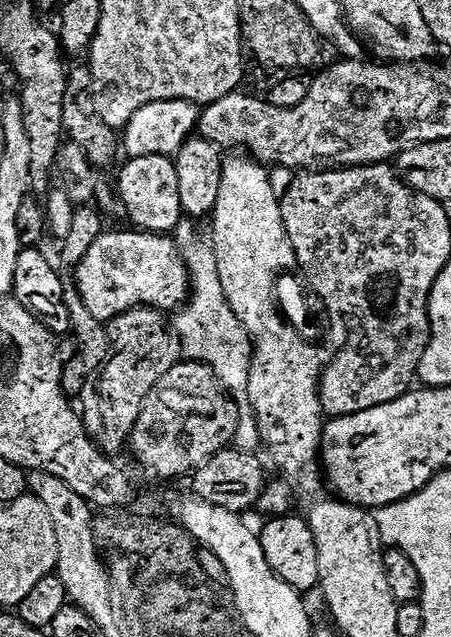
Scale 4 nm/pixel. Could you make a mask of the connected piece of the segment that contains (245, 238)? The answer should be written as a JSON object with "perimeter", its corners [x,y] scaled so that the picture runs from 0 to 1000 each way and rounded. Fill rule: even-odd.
{"perimeter":[[[517,242],[517,245],[497,253],[490,259],[490,276],[486,289],[483,316],[479,327],[468,341],[472,350],[472,370],[466,372],[466,383],[472,385],[472,397],[479,405],[481,435],[488,440],[488,451],[497,458],[497,465],[512,480],[514,490],[541,515],[552,521],[557,535],[557,564],[552,567],[552,614],[548,617],[548,630],[561,642],[557,651],[570,661],[570,683],[581,699],[590,697],[596,702],[596,710],[605,714],[610,727],[623,733],[621,746],[639,750],[661,768],[670,766],[676,772],[694,772],[703,766],[703,735],[707,741],[707,711],[712,706],[712,681],[725,664],[723,655],[712,645],[712,619],[707,614],[707,592],[712,589],[703,581],[703,570],[716,565],[714,554],[703,553],[705,542],[701,538],[676,534],[663,523],[647,513],[647,510],[627,501],[625,490],[616,482],[616,471],[612,465],[612,443],[621,433],[639,429],[645,422],[656,419],[656,402],[652,399],[652,388],[645,385],[643,370],[634,367],[634,355],[627,352],[625,327],[621,309],[605,301],[601,283],[596,276],[599,265],[590,259],[554,248],[543,242]]]}

